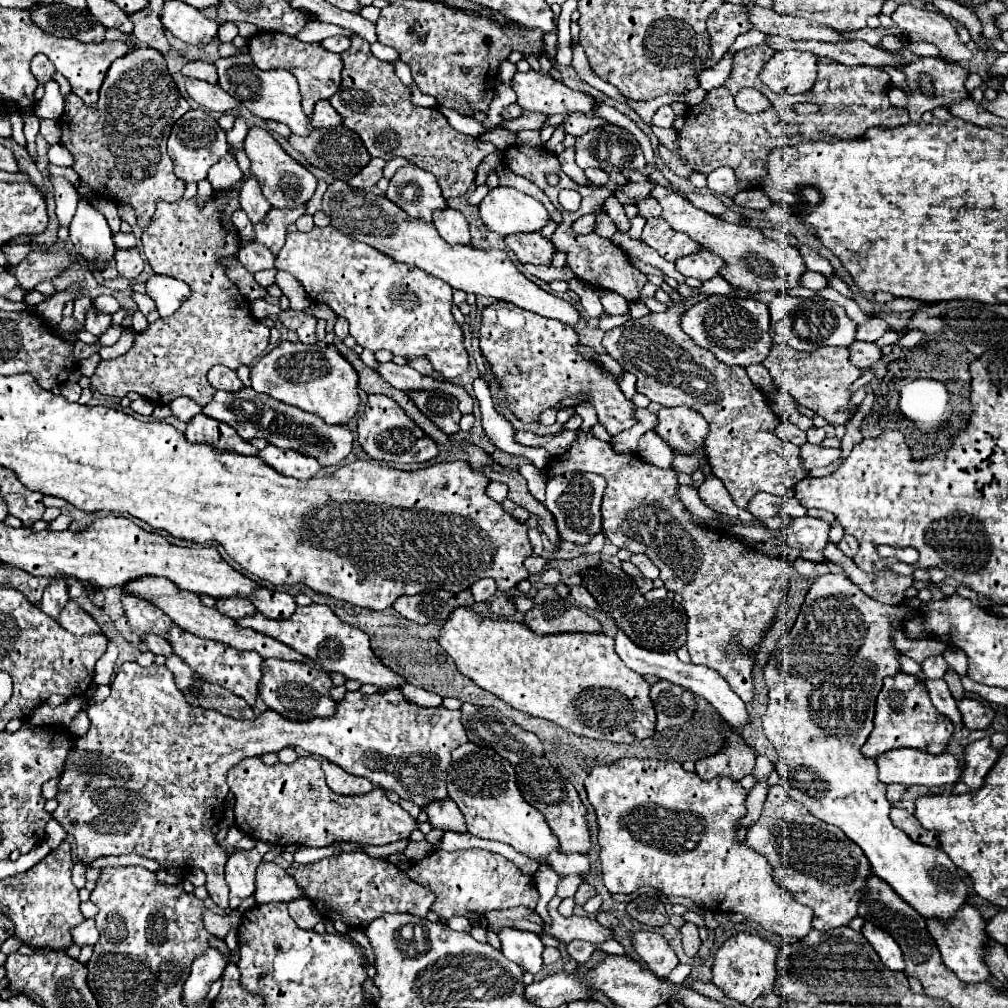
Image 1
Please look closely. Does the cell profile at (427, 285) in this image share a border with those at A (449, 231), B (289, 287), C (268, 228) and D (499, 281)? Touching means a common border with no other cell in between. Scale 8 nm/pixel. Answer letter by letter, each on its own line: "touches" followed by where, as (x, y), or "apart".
A: apart
B: touches (298, 282)
C: touches (284, 244)
D: touches (391, 256)

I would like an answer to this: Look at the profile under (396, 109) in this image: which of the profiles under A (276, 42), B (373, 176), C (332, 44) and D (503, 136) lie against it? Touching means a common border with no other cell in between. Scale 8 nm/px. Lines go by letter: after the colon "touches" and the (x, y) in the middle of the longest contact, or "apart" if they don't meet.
A: touches (340, 76)
B: touches (380, 158)
C: touches (349, 45)
D: touches (490, 142)

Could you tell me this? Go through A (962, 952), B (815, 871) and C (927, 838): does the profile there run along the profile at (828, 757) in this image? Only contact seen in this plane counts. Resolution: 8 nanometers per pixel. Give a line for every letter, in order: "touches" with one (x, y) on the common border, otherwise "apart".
A: touches (945, 919)
B: touches (842, 832)
C: touches (907, 834)

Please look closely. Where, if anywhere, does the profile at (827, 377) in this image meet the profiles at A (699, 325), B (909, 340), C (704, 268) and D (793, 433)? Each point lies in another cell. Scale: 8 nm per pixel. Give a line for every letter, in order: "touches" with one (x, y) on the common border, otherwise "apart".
A: touches (768, 355)
B: apart
C: apart
D: apart

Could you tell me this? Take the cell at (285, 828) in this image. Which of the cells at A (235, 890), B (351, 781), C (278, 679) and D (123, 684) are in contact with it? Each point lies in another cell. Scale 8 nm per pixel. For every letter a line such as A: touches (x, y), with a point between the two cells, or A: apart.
A: touches (265, 842)
B: touches (339, 794)
C: apart
D: touches (235, 766)

